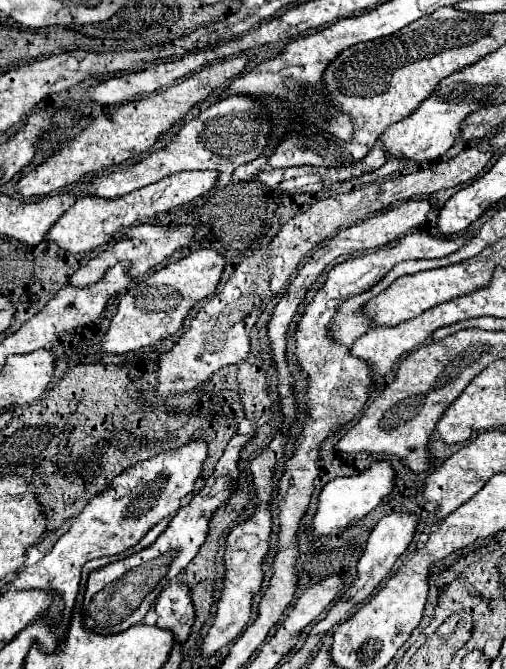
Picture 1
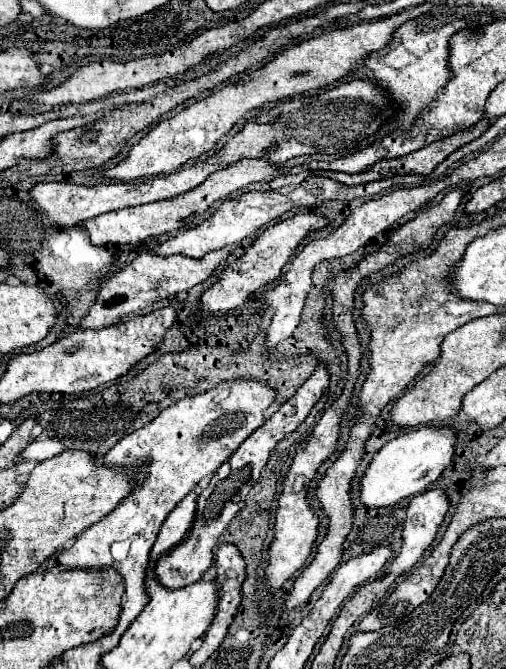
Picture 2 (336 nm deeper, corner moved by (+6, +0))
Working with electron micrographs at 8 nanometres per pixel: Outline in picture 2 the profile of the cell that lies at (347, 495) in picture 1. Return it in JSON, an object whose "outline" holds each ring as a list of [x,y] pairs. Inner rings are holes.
{"outline":[[[421,426],[397,436],[373,454],[359,484],[359,502],[365,508],[381,508],[393,506],[403,498],[425,492],[427,486],[435,482],[441,476],[441,472],[449,466],[453,458],[453,446],[455,432],[449,428]]]}

